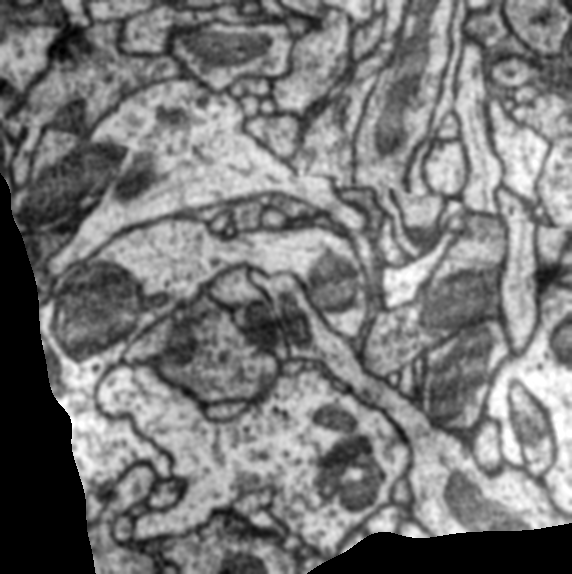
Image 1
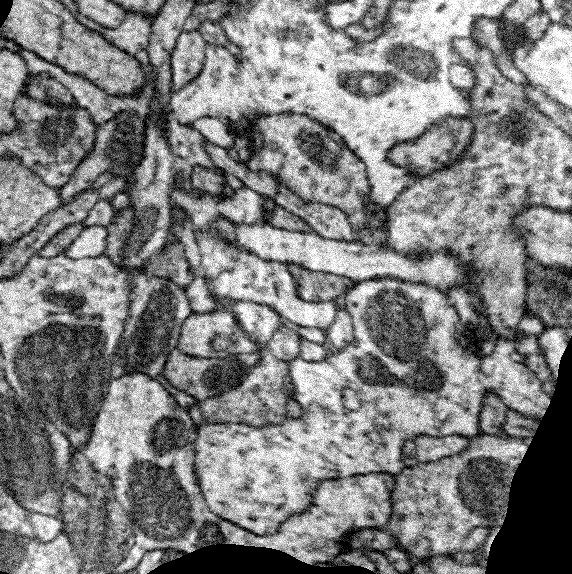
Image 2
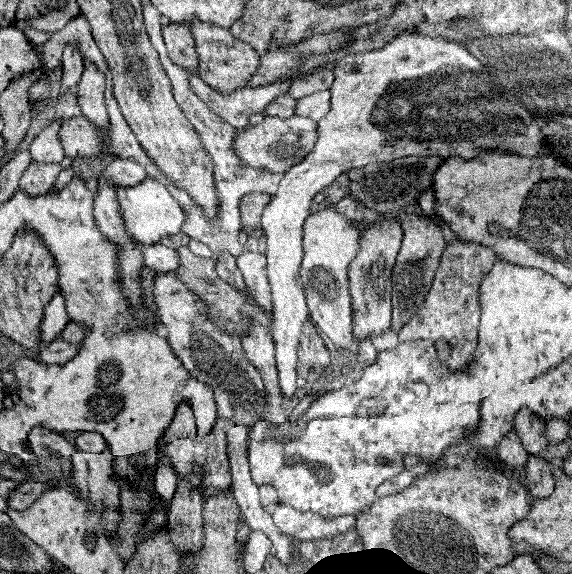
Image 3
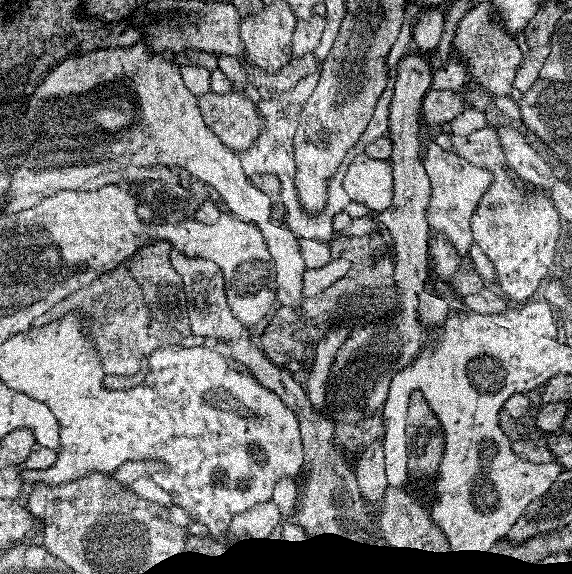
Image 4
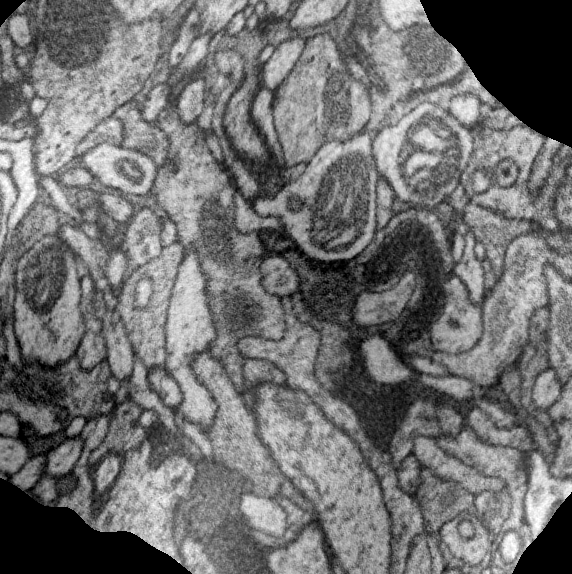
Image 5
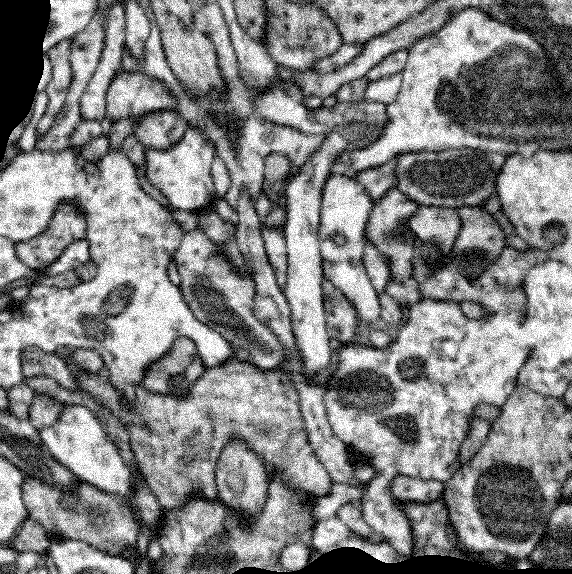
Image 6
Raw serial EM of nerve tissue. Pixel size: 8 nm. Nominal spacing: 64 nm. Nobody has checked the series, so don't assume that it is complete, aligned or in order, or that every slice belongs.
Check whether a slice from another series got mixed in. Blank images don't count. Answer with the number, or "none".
5

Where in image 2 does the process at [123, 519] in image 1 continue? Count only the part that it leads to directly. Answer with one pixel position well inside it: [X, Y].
[401, 559]

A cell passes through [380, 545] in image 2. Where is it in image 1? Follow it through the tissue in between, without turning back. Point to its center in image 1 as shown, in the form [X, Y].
[165, 495]

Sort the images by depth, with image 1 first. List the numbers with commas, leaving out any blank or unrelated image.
1, 4, 3, 6, 2

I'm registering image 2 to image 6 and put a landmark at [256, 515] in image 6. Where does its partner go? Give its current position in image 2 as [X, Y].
[560, 258]

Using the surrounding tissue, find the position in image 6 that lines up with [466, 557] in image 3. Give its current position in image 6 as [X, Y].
[534, 508]

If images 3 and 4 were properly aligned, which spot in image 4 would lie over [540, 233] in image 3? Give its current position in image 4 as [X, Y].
[39, 275]

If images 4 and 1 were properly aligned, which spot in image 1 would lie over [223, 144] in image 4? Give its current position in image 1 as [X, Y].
[279, 155]

